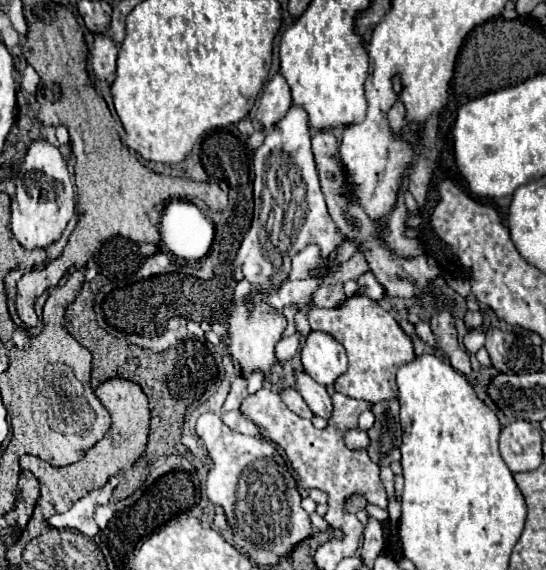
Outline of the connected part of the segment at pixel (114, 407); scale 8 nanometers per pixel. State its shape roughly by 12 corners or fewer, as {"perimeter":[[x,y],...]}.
{"perimeter":[[136,382],[94,390],[112,416],[104,440],[64,468],[24,454],[20,466],[40,482],[28,522],[40,536],[146,448],[150,410]]}

